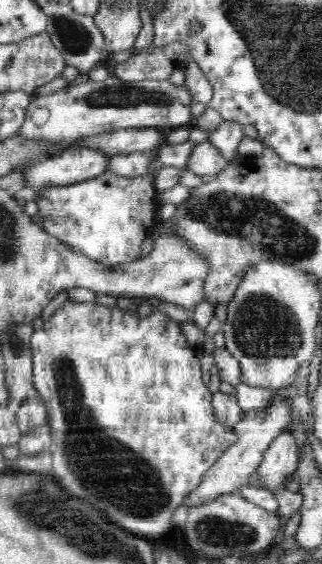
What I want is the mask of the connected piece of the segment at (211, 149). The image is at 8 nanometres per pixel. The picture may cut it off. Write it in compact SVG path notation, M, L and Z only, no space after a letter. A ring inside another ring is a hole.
M209 139L195 145L187 163L187 168L200 176L217 175L228 165L227 159L223 157L223 154L217 150Z

